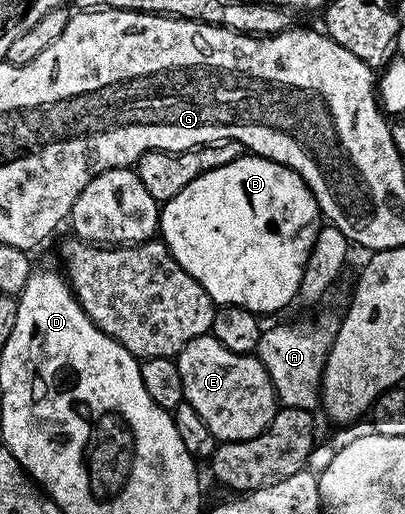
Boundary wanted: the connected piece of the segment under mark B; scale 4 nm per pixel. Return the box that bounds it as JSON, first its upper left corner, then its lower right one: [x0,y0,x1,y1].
[158,154,320,314]

